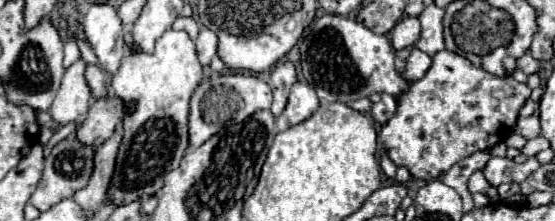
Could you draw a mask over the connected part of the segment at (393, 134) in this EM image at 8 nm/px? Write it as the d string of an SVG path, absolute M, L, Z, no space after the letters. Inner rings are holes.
M442 50L432 56L432 66L422 80L410 84L410 92L404 92L398 98L398 110L392 120L382 126L380 140L388 148L388 156L396 166L406 166L412 176L422 180L434 180L452 168L458 160L470 156L478 150L488 150L490 146L504 142L518 120L518 112L524 102L530 98L530 88L522 82L516 82L512 76L498 78L484 68L476 68L466 56Z

